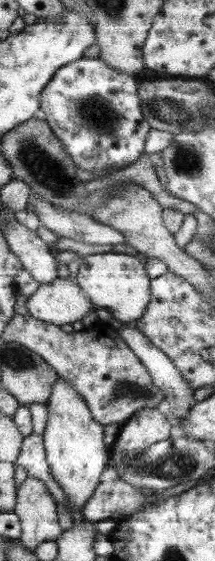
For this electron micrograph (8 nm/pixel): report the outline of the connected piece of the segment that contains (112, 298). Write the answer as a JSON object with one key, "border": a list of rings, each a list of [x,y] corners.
{"border":[[[121,253],[91,254],[80,260],[77,283],[95,308],[104,308],[121,322],[139,321],[149,306],[149,276],[137,257]]]}

